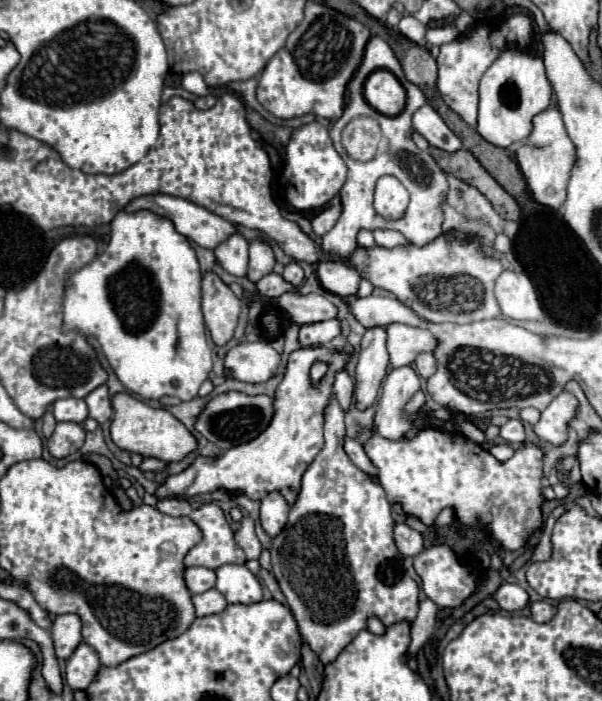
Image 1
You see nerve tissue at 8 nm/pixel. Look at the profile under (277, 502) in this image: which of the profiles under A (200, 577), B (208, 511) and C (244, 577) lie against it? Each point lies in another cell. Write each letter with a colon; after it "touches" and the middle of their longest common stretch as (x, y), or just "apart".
A: apart
B: apart
C: apart

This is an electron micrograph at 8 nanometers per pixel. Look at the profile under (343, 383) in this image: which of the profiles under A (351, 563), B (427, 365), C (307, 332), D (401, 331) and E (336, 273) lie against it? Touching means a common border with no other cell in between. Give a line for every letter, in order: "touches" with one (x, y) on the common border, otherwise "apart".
A: touches (338, 404)
B: apart
C: apart
D: apart
E: apart

